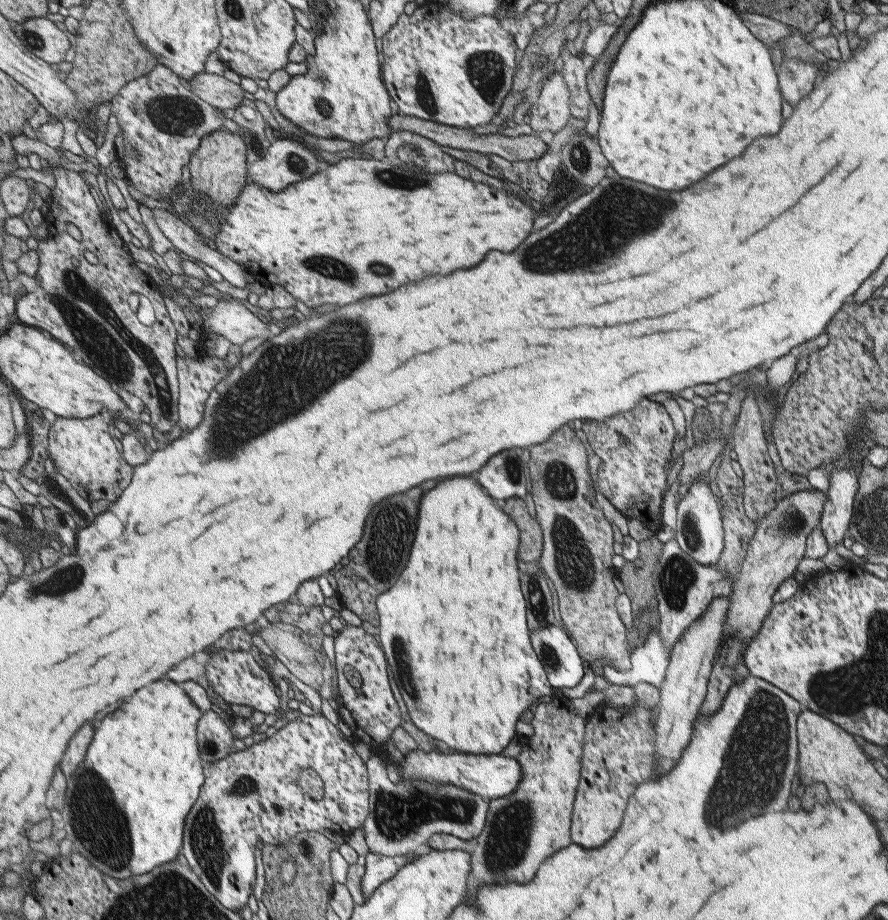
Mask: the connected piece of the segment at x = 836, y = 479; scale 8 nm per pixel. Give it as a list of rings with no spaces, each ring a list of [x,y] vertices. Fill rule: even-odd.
[[[835,468],[828,476],[830,486],[826,494],[826,503],[822,509],[820,527],[830,547],[842,544],[844,534],[848,532],[852,517],[852,504],[858,492],[859,480],[854,469]]]

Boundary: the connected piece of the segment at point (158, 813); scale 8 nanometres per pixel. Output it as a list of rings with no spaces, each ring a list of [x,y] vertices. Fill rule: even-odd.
[[[166,680],[166,682],[156,682],[150,688],[140,690],[132,702],[126,704],[124,710],[118,710],[118,714],[112,714],[112,718],[108,716],[104,720],[104,724],[98,728],[96,732],[96,740],[90,746],[90,754],[88,760],[80,766],[80,770],[74,774],[74,778],[70,780],[70,790],[68,790],[68,798],[66,798],[66,808],[64,808],[64,816],[61,823],[62,828],[68,830],[68,838],[74,842],[74,838],[78,838],[78,842],[82,842],[82,850],[86,850],[86,854],[90,854],[90,858],[94,858],[94,864],[104,870],[106,874],[114,876],[114,878],[130,878],[136,874],[148,874],[152,870],[156,870],[162,864],[174,862],[181,856],[181,852],[185,848],[185,832],[187,819],[193,812],[197,802],[201,800],[203,786],[207,784],[206,766],[207,762],[202,756],[200,748],[200,737],[198,734],[201,720],[205,717],[205,711],[197,702],[188,694],[180,684],[176,684],[174,680]]]

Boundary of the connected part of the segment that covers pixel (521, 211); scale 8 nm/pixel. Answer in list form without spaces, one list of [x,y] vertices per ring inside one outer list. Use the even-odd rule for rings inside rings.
[[[342,160],[320,172],[316,178],[294,184],[284,192],[266,190],[266,186],[249,183],[235,204],[233,214],[222,215],[215,242],[217,249],[245,268],[264,274],[268,286],[282,284],[308,307],[324,304],[348,306],[364,296],[378,296],[398,290],[402,284],[422,280],[432,274],[446,276],[454,270],[466,270],[484,260],[490,250],[512,252],[532,232],[534,212],[518,196],[492,190],[456,174],[416,174],[396,166],[384,172],[378,160]],[[330,256],[344,262],[352,272],[352,280],[324,276],[310,268],[310,260]]]

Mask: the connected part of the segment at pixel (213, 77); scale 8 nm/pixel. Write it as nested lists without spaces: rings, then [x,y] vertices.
[[[200,74],[189,84],[190,88],[220,110],[237,109],[246,99],[246,90],[220,74]]]

